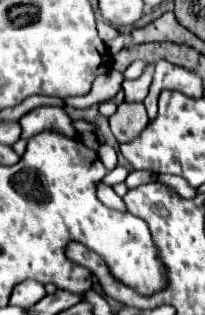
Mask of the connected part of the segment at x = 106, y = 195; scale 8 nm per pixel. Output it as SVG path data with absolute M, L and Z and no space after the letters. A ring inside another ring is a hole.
M102 181L96 185L96 197L98 197L106 207L110 207L110 209L126 211L122 197L118 197L118 195L114 193L114 189L112 189L112 187L108 187L108 185L104 185Z

